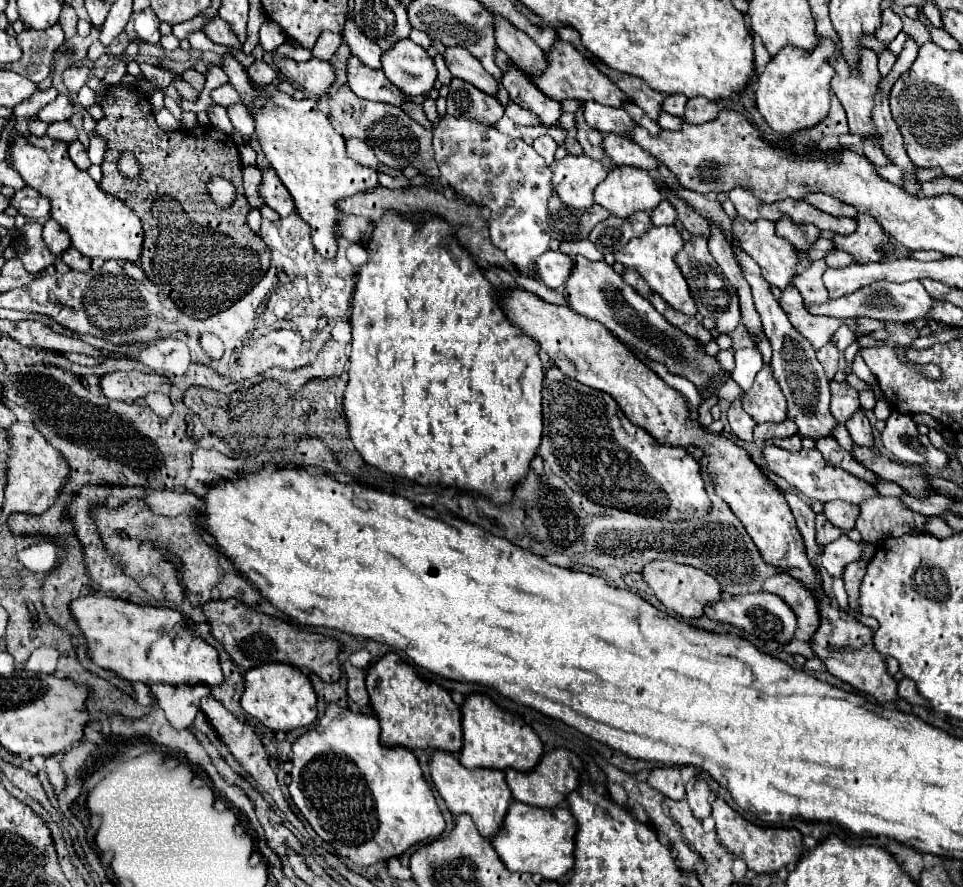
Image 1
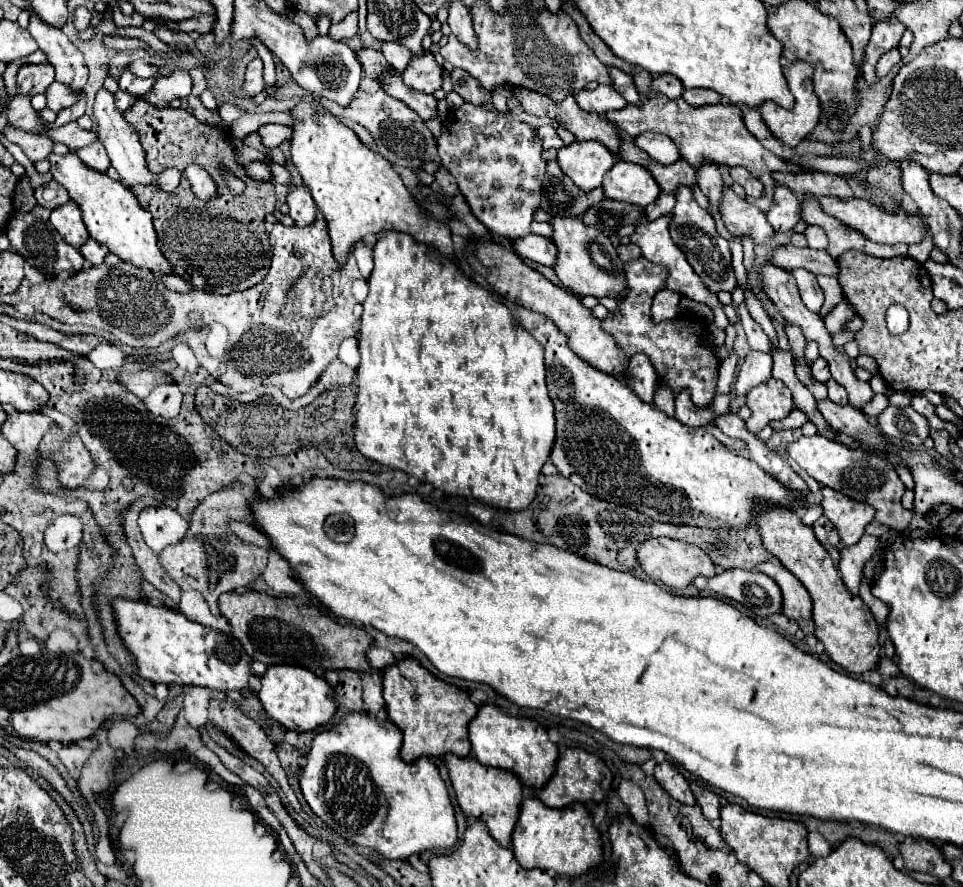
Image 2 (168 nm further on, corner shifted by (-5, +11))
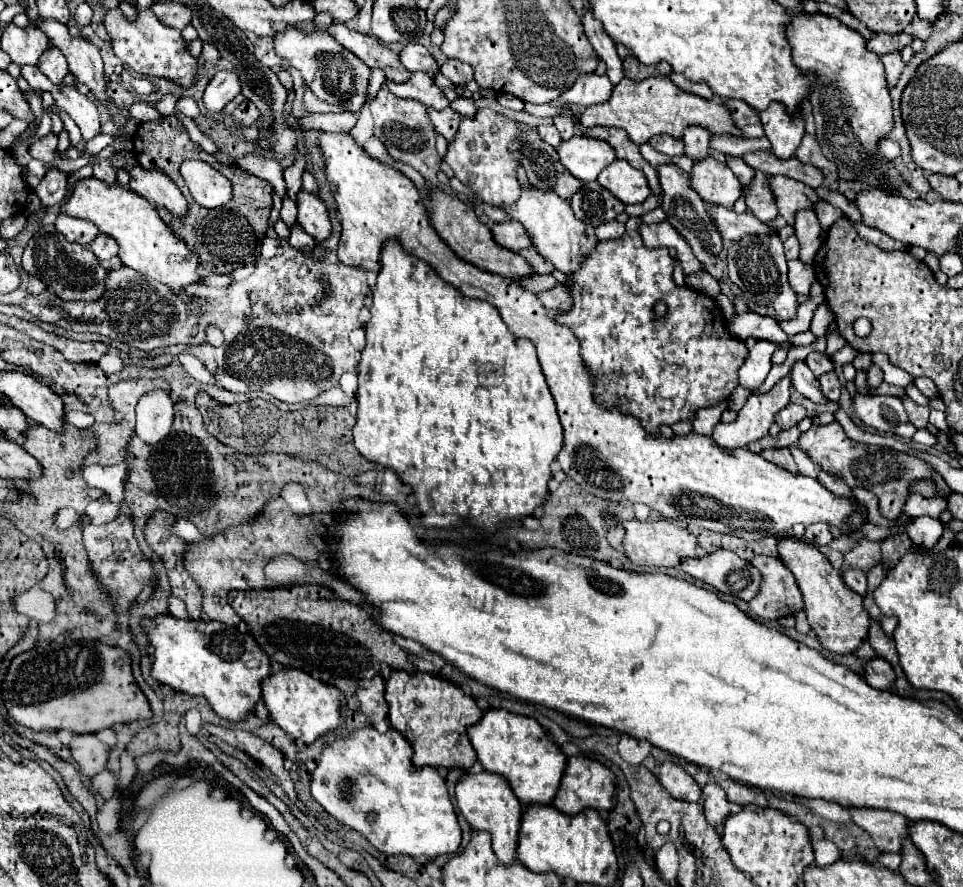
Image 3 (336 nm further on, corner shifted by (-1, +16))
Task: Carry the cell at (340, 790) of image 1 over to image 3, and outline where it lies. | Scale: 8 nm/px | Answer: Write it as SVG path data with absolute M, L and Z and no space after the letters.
M372 726L362 728L354 732L352 738L334 742L322 752L318 766L312 772L312 796L328 814L366 836L378 852L408 854L412 858L422 854L430 858L454 854L462 842L462 830L448 796L448 788L434 768L416 768L412 764L412 754L412 746L404 736L400 736L400 732L388 730L386 734L380 734Z

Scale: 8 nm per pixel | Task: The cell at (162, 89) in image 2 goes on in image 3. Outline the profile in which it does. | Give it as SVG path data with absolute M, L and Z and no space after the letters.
M166 95L159 101L157 101L153 107L158 110L158 112L174 112L176 106L177 98L173 95Z

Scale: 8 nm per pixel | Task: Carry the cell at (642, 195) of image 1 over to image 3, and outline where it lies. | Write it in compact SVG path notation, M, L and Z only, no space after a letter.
M614 160L610 166L606 166L600 172L598 182L624 204L640 204L652 194L646 176L632 168L626 160Z

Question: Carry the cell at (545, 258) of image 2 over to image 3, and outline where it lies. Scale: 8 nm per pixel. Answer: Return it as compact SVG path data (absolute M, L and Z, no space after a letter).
M514 220L494 224L492 226L492 236L494 236L496 244L500 244L502 248L508 248L512 252L518 252L518 250L524 250L524 248L532 246L530 236L524 230L524 226L520 222L514 222Z

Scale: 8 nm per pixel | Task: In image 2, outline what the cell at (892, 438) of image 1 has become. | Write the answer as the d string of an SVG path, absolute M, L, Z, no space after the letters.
M886 407L878 415L878 425L882 433L892 441L902 441L906 445L922 445L930 433L928 419L916 413L912 407Z

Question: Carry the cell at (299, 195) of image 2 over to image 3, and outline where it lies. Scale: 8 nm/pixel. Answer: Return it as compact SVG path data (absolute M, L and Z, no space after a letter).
M300 192L298 196L298 224L316 240L322 242L330 236L332 224L328 218L328 210L324 202L308 192Z

